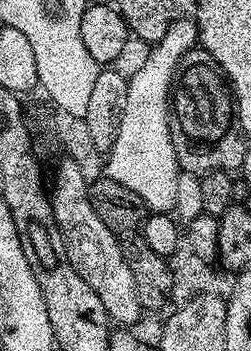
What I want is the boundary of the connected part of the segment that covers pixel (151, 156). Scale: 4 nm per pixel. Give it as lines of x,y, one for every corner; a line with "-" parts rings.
175,18
161,40
150,47
143,67
130,75
127,84
125,112
119,121
119,131
111,145
107,158
106,177
117,180
124,188
130,188
141,196
148,211
166,214
177,204
177,176
179,161
171,139
169,103
175,69
190,50
196,49
199,28
190,18

